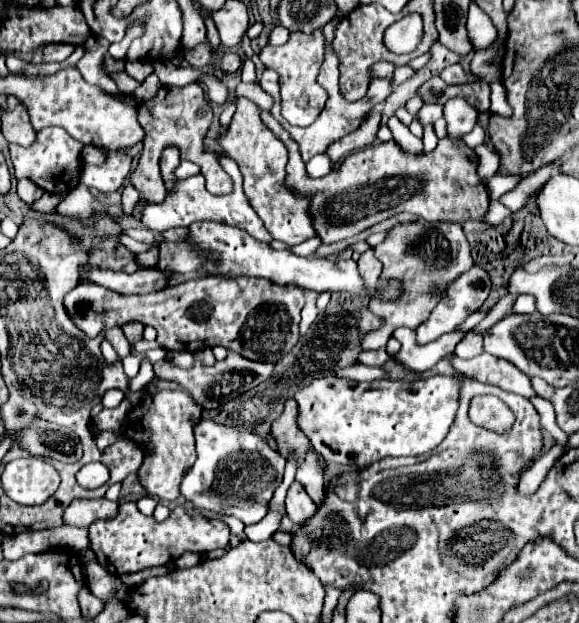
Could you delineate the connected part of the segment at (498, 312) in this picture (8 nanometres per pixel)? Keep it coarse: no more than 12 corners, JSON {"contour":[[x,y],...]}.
{"contour":[[506,294],[492,306],[476,330],[482,334],[488,326],[512,310],[516,294]]}

